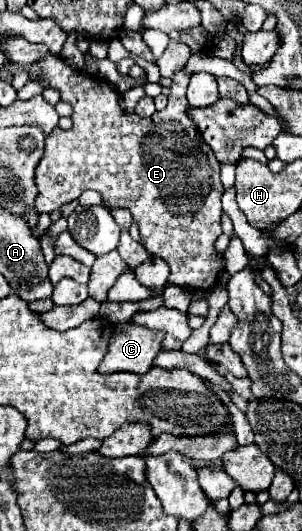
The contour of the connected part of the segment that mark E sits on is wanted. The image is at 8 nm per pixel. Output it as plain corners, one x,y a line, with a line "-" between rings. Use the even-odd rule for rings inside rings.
48,55
36,65
44,71
44,79
40,79
40,83
44,87
58,89
62,93
62,101
74,107
72,129
54,129
46,137
44,157
38,163
34,175
38,187
38,197
34,201
36,211
52,213
62,205
78,199
80,193
84,193
86,189
94,189
102,193
106,207
124,207
132,213
132,217
140,225
144,249
150,255
160,257
168,263
172,285
200,291
208,291
210,287
214,287
218,275
226,269
224,255
220,255
214,247
216,239
222,235
220,197
224,193
224,187
220,183
218,159
212,155
212,149
204,143
204,139
200,139
200,131
196,131
192,119
188,119
190,107
186,103
186,87
190,73
184,73
184,69
176,71
168,93
170,101
164,111
156,111
152,117
138,117
136,113
128,115
120,109
118,93
106,81
98,81
98,77
72,69
60,57

